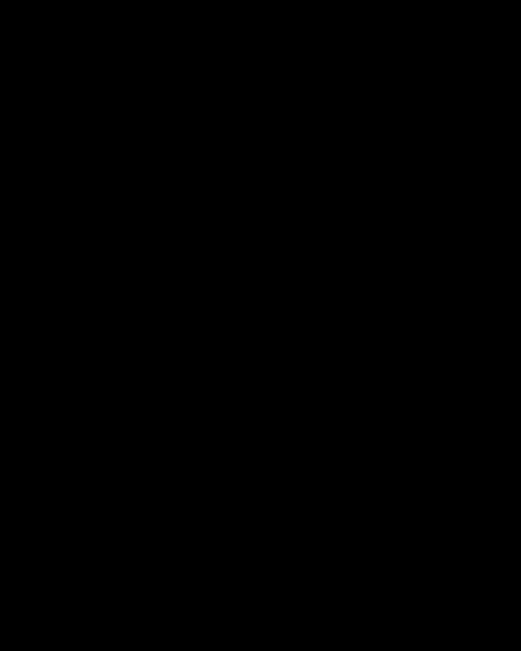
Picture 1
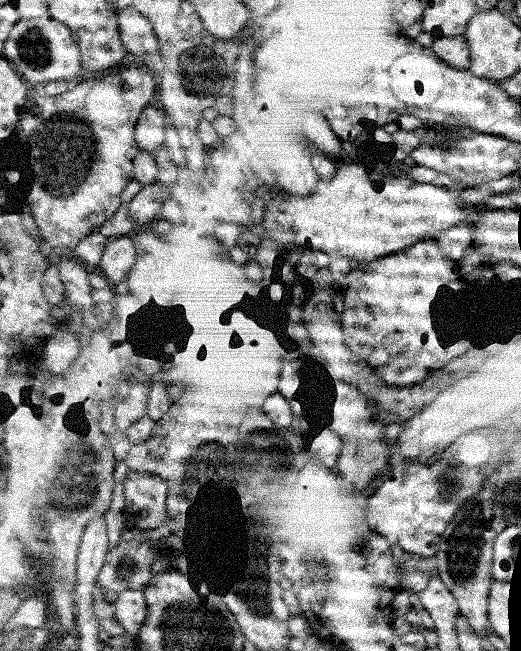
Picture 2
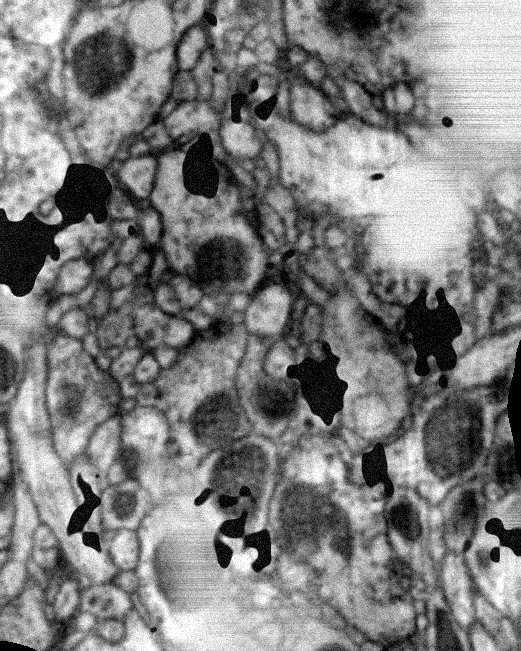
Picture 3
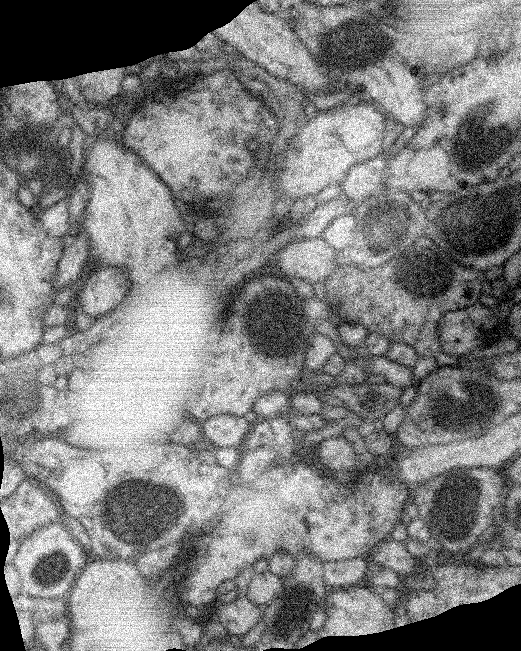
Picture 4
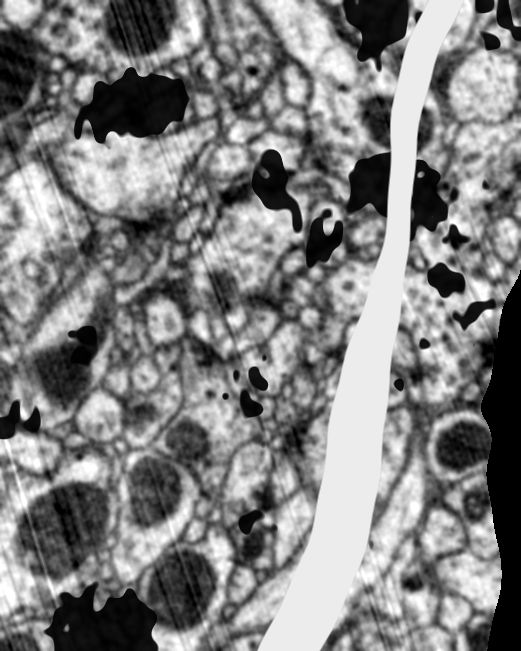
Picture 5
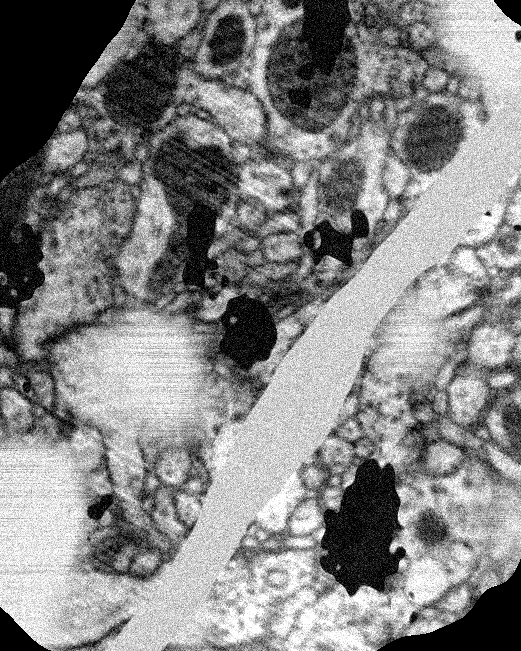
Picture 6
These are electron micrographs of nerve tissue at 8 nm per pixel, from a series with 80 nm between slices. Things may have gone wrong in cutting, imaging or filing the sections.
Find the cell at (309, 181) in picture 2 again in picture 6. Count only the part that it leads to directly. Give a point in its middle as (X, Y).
(87, 443)

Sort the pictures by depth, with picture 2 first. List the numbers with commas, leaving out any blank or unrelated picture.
2, 4, 3, 5, 6

